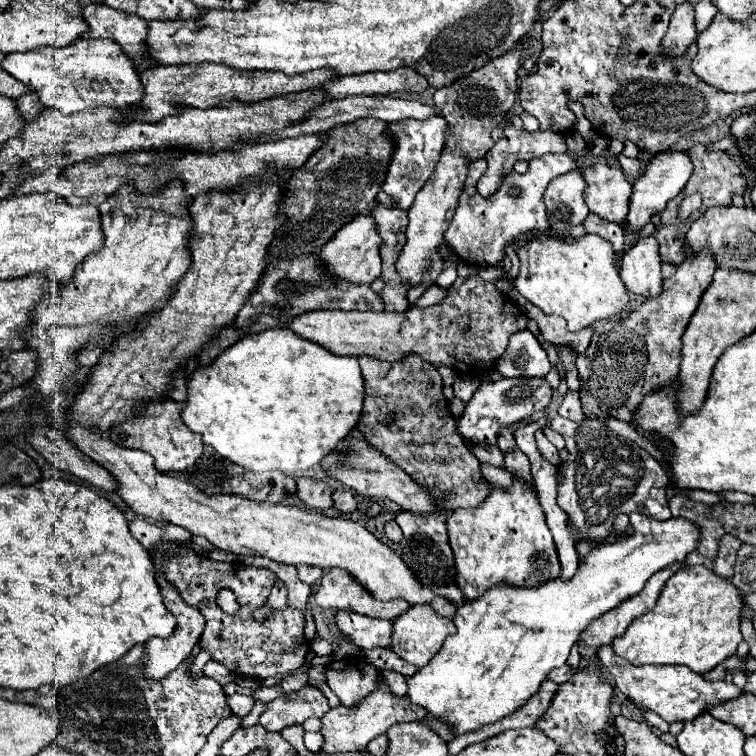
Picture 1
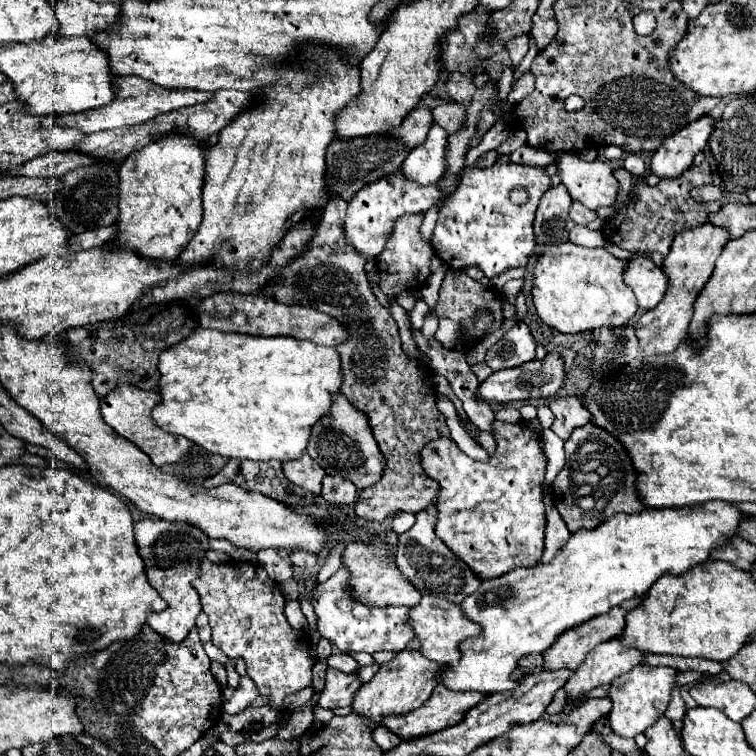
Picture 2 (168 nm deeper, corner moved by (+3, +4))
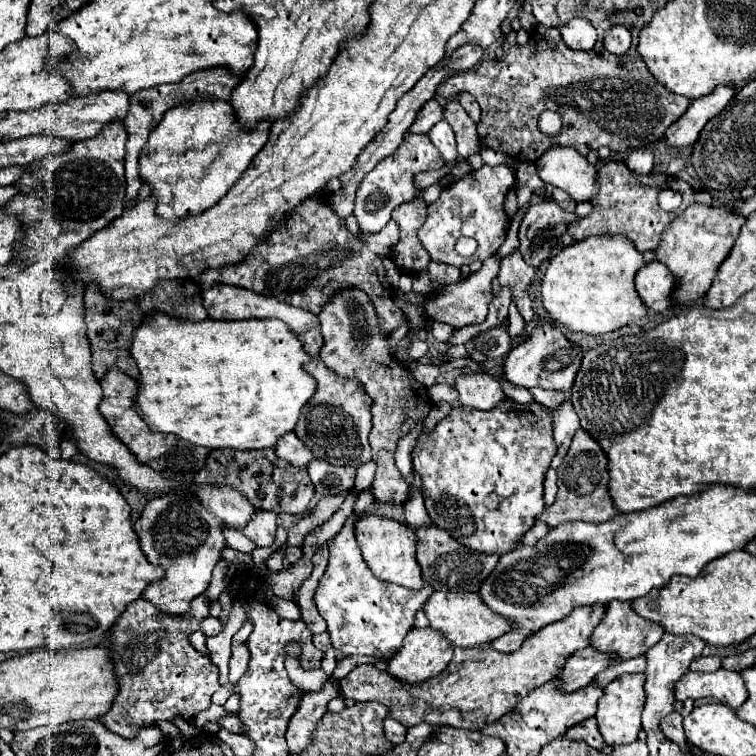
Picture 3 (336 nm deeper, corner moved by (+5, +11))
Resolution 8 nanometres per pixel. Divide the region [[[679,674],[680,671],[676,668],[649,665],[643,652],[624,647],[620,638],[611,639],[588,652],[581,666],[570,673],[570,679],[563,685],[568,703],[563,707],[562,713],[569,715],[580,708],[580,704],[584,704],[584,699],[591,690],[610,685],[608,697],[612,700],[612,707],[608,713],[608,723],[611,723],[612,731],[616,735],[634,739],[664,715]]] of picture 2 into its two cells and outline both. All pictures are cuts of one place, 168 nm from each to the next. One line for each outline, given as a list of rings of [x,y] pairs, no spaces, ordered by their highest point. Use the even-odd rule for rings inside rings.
[[[620,638],[611,639],[608,642],[598,644],[587,656],[581,666],[570,673],[570,679],[563,685],[563,689],[568,697],[566,707],[563,707],[562,713],[569,715],[569,713],[580,708],[580,704],[584,704],[584,699],[591,693],[591,690],[600,688],[601,686],[608,686],[611,681],[617,676],[628,672],[637,664],[645,661],[643,652],[635,648],[626,648],[621,645]]]
[[[644,661],[614,678],[608,690],[608,697],[612,700],[608,723],[611,723],[612,731],[618,736],[626,736],[627,739],[634,739],[637,734],[646,731],[646,728],[649,728],[667,710],[679,674],[680,671],[676,668],[651,666]]]

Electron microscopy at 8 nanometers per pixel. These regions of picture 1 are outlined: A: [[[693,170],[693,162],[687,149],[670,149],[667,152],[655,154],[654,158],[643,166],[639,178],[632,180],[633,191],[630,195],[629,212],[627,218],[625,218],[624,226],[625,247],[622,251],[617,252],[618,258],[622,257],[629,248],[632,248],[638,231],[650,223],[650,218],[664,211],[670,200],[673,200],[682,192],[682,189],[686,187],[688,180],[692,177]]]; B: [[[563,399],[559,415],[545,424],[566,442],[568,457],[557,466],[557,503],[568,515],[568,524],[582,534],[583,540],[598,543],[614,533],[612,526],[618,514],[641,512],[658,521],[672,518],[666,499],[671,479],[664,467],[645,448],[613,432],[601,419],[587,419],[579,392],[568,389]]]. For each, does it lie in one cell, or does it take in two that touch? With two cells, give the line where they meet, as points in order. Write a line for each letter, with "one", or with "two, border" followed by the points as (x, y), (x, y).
A: one
B: two, border (558, 415), (573, 421), (586, 419)

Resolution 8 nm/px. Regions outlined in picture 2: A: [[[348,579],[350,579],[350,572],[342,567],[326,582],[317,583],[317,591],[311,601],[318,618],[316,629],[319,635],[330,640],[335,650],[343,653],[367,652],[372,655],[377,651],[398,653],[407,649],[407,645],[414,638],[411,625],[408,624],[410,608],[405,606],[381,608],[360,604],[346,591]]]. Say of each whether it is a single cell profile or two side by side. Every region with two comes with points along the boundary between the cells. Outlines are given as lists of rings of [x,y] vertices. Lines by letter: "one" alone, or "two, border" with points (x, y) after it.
A: one

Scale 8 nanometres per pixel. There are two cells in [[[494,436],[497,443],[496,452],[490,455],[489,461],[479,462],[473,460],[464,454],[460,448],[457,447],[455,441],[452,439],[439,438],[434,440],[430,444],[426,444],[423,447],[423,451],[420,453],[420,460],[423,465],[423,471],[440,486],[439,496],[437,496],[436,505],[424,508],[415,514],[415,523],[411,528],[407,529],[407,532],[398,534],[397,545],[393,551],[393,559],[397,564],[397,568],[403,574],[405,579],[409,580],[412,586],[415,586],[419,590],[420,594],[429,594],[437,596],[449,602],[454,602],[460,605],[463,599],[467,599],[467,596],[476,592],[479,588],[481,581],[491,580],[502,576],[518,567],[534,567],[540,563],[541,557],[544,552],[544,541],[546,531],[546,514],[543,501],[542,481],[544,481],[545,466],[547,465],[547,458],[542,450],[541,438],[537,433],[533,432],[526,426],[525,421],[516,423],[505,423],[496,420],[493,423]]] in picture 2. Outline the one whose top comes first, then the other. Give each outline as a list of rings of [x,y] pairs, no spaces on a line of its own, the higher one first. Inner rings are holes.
[[[496,420],[493,429],[497,448],[489,461],[479,462],[469,458],[455,441],[445,438],[426,444],[420,453],[423,471],[440,486],[436,501],[437,537],[469,566],[480,581],[497,578],[518,567],[538,565],[543,557],[546,531],[542,481],[547,458],[542,450],[541,438],[526,426],[525,421],[505,423]]]
[[[436,505],[417,512],[415,523],[407,532],[398,534],[397,545],[393,551],[393,559],[397,568],[420,594],[437,596],[460,605],[463,599],[476,592],[481,581],[473,571],[453,551],[437,537],[435,526],[438,521]]]

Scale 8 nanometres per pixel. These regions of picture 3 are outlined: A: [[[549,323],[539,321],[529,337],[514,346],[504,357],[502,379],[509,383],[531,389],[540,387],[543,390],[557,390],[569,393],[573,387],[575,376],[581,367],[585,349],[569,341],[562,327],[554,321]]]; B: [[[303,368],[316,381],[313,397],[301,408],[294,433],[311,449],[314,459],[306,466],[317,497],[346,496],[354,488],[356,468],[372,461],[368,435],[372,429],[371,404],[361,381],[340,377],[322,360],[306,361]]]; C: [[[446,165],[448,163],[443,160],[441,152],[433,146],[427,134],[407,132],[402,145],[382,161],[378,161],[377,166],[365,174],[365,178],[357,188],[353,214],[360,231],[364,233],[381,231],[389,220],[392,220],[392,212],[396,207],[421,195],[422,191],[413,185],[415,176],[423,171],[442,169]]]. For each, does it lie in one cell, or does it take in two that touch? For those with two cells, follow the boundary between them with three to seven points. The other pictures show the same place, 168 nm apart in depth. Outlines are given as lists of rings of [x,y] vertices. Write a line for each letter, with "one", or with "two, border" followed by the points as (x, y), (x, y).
A: one
B: two, border (314, 458), (323, 458), (331, 464), (350, 465), (355, 468)
C: one

